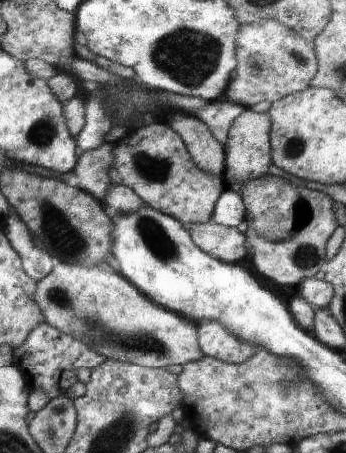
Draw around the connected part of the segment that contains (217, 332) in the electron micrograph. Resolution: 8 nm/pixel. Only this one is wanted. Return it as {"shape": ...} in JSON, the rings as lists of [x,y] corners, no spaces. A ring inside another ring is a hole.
{"shape":[[[203,322],[197,329],[198,347],[203,356],[229,364],[241,364],[253,357],[257,350],[250,344],[241,344],[236,335],[229,335],[219,323]]]}

